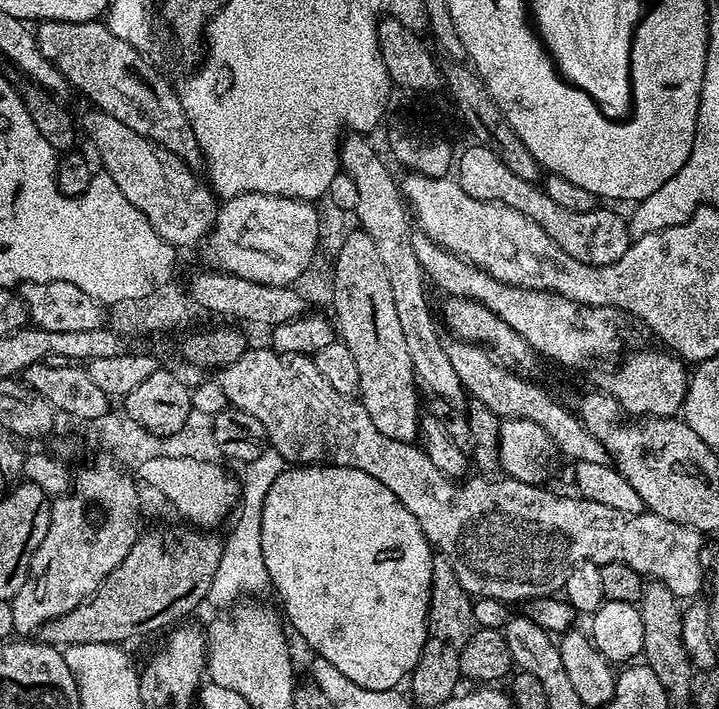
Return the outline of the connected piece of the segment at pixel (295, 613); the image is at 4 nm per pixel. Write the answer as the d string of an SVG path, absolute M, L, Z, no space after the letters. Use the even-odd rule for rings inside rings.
M310 464L307 466L288 466L275 479L270 492L266 494L262 507L262 554L271 587L276 587L280 595L279 607L286 617L287 623L313 648L315 655L330 662L350 681L358 686L366 687L371 692L391 692L409 679L410 673L416 669L418 658L424 649L428 637L428 603L432 589L432 557L434 549L428 543L426 534L422 534L422 526L418 526L418 518L378 482L378 478L370 478L362 470L353 468L336 468L333 464Z

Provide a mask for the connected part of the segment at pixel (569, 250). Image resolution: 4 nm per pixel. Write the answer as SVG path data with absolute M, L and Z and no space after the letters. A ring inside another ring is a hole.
M473 143L464 153L459 153L454 164L454 179L460 184L466 194L475 200L503 201L504 188L512 188L506 196L507 203L512 207L526 206L529 215L538 222L570 258L578 258L578 262L586 262L594 266L606 266L618 262L628 249L630 233L628 231L628 220L620 217L618 213L611 212L608 206L598 206L589 212L578 210L566 210L566 206L558 206L544 193L543 187L528 181L526 178L518 178L511 170L486 146Z

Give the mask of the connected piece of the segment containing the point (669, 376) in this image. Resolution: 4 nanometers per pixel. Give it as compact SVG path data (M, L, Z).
M641 350L619 361L616 377L606 385L607 391L616 397L621 409L632 418L675 417L683 409L688 394L690 372L685 361L668 350Z

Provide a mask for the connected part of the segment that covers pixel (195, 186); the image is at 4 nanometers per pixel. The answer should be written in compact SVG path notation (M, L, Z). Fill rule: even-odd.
M99 110L88 111L92 112L86 113L82 118L79 117L79 127L83 135L85 132L92 139L92 144L96 147L101 162L104 163L101 164L103 171L108 172L110 178L114 178L114 182L118 182L118 190L126 194L126 199L147 218L150 226L154 226L154 230L167 244L171 244L177 250L192 248L196 243L199 245L212 231L212 225L216 223L218 200L211 187L203 179L200 181L196 177L197 173L189 168L182 158L170 154L170 150L155 144L148 136L138 134L138 130L130 130L130 126L118 122L118 118L110 114Z

